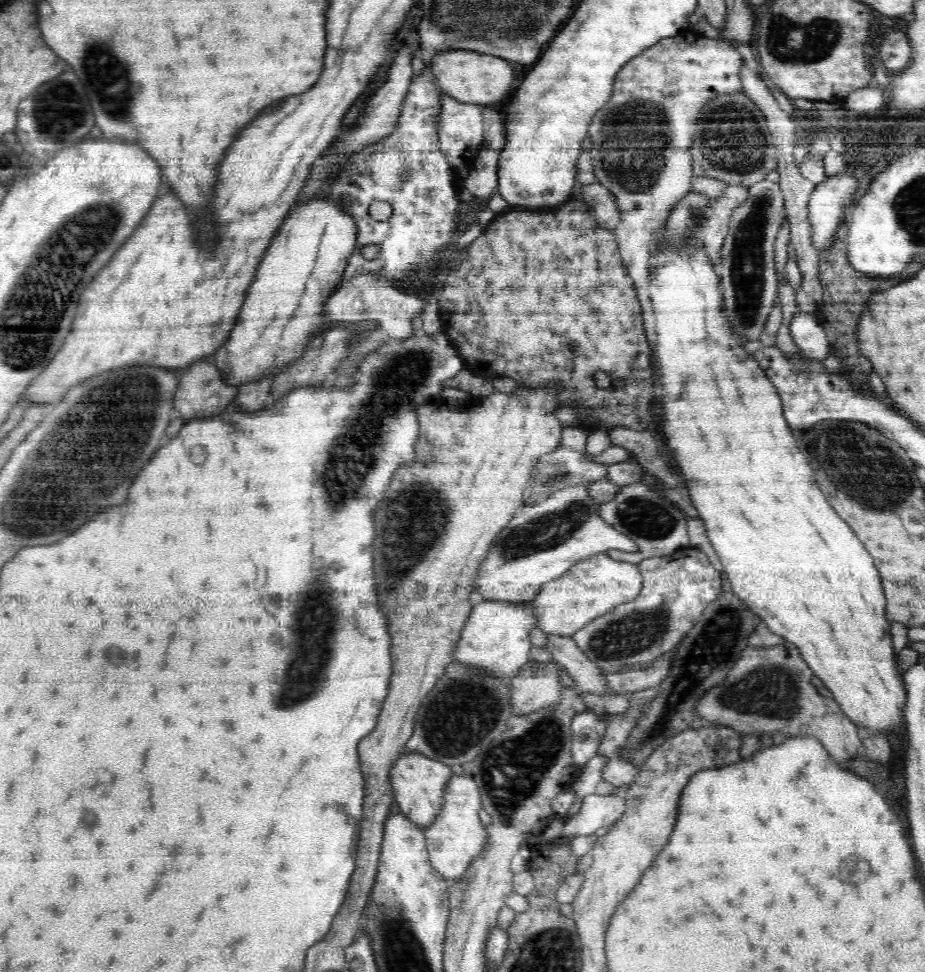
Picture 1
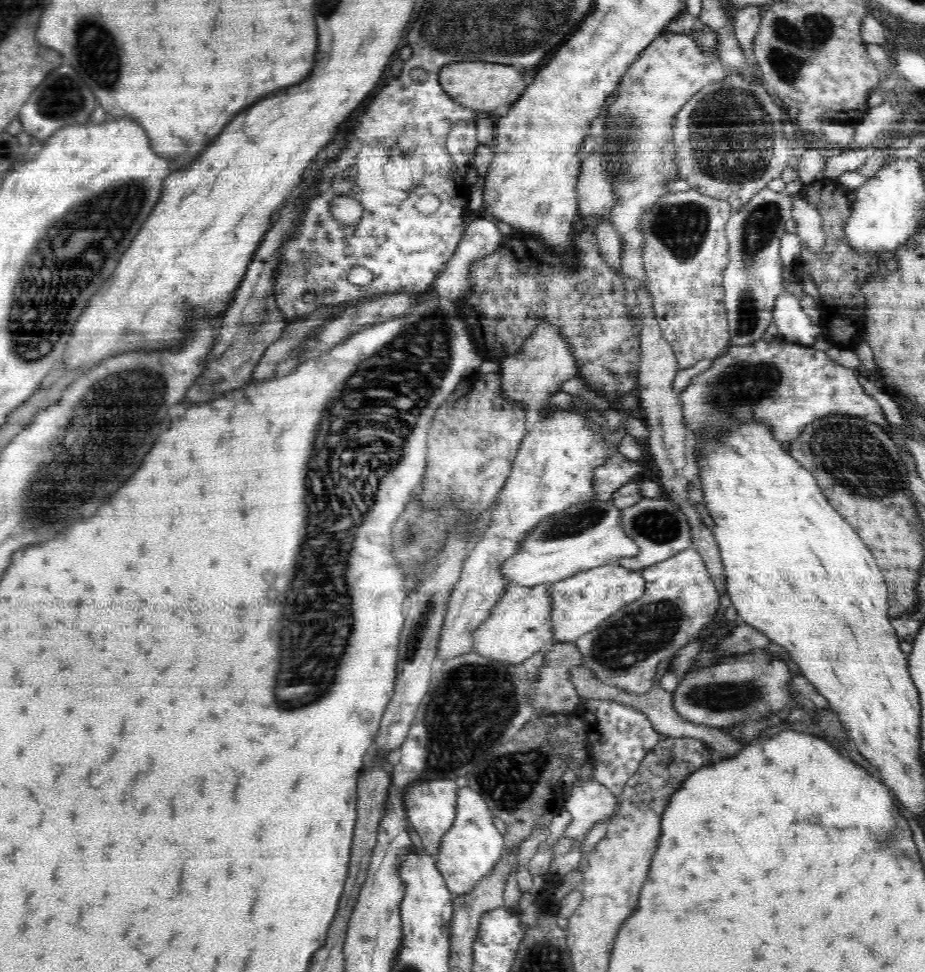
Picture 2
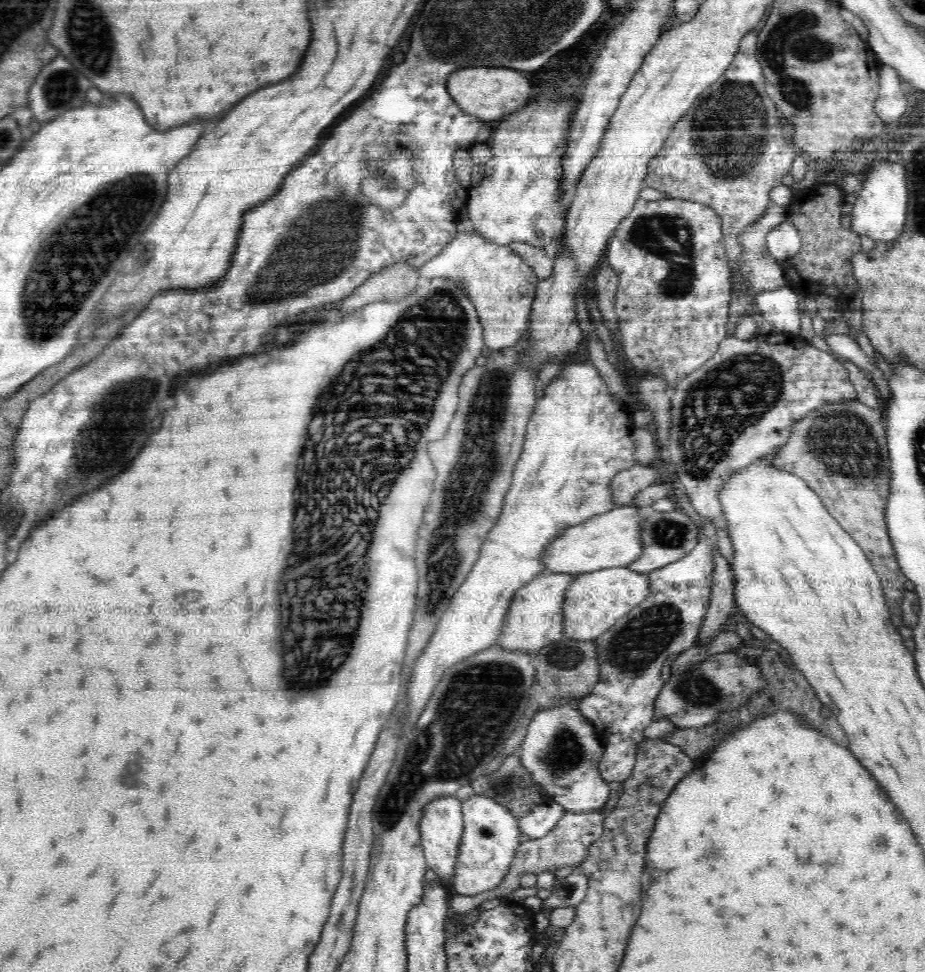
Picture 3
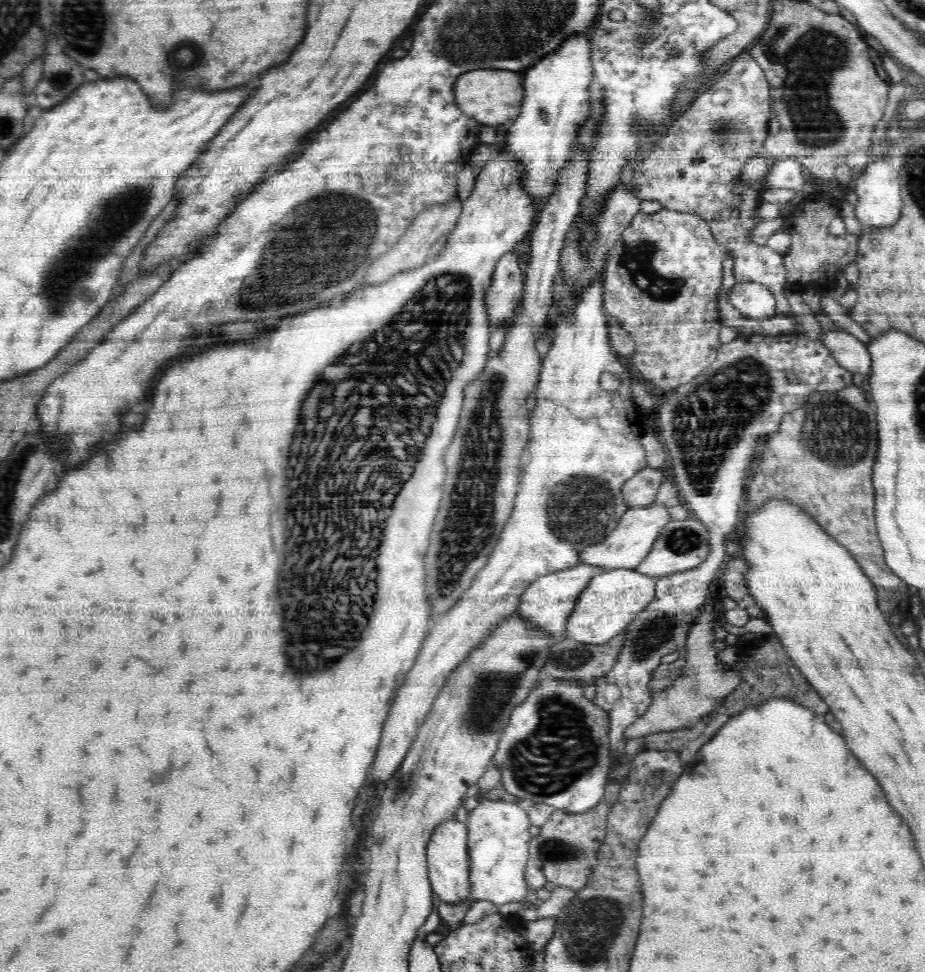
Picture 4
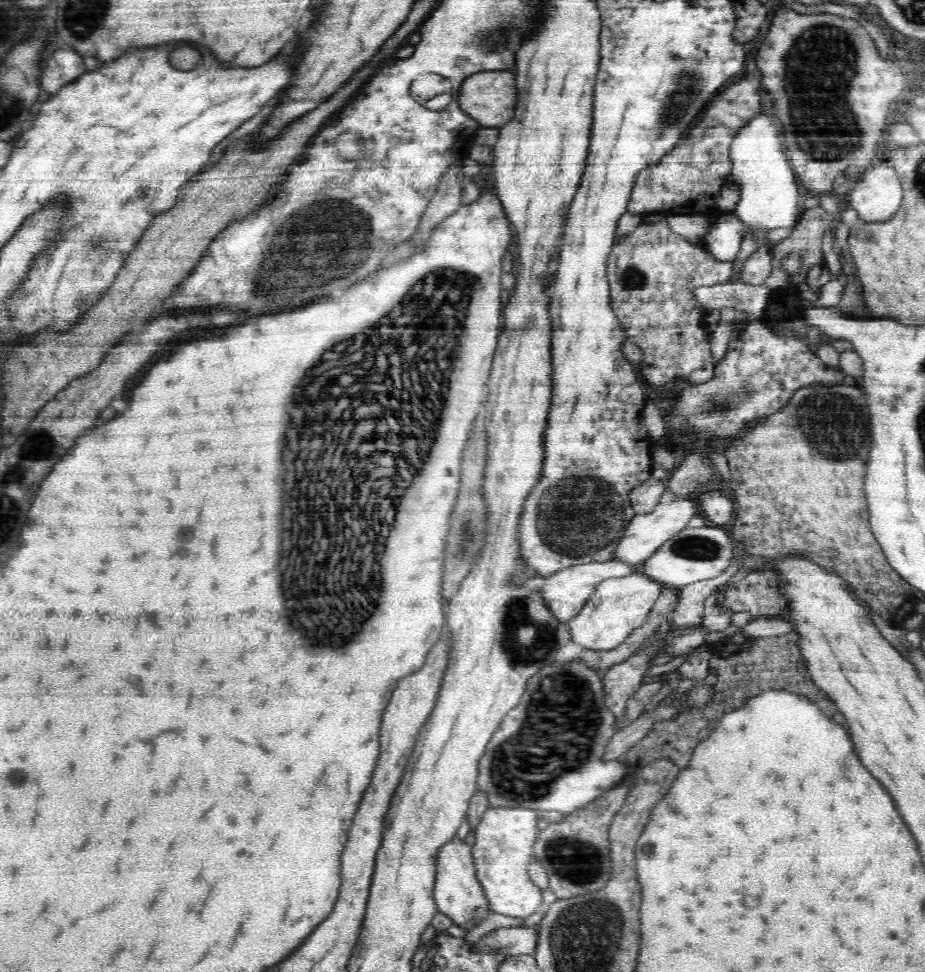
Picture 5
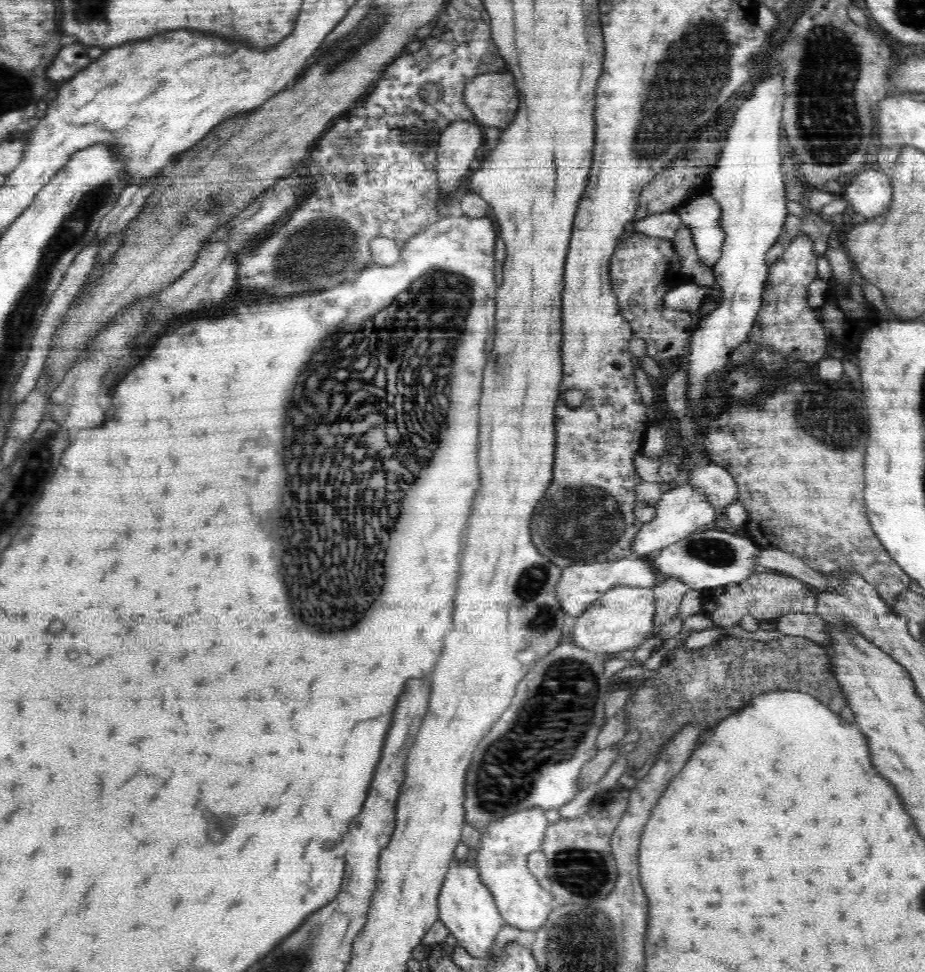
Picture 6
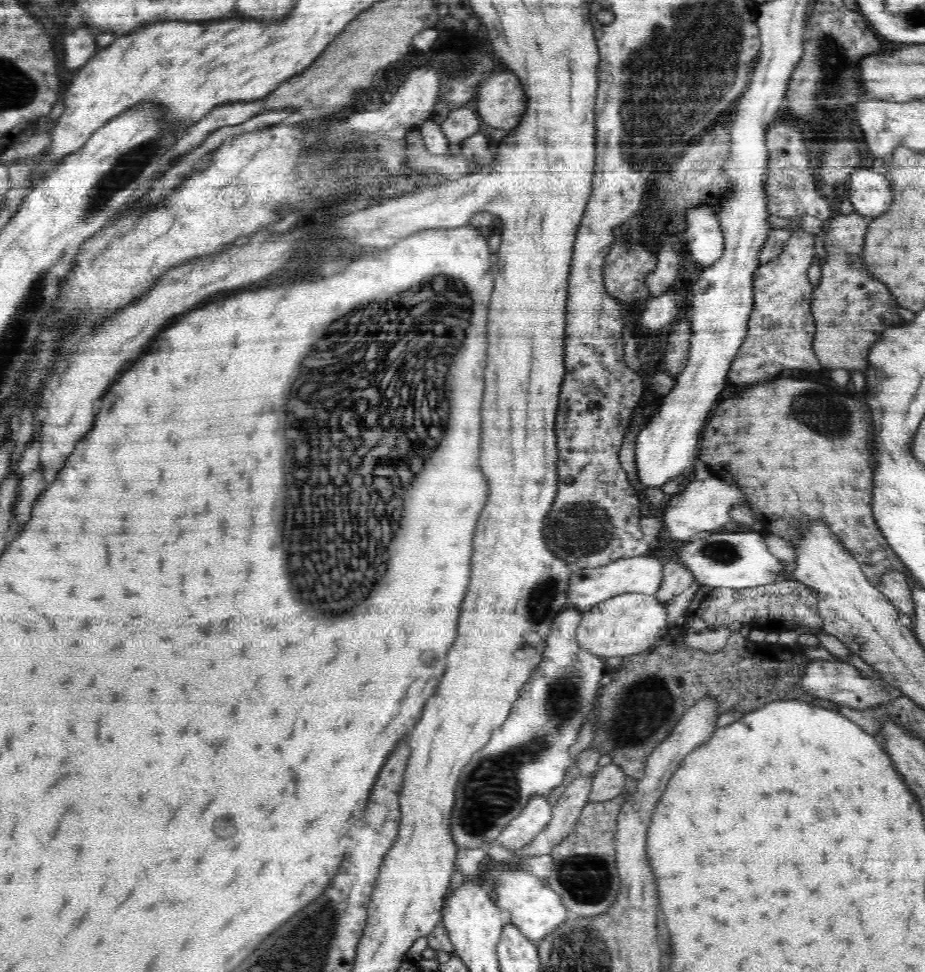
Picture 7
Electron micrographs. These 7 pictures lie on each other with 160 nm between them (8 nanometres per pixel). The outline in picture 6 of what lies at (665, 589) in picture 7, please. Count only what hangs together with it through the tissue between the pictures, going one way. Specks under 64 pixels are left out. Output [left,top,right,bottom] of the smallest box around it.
[648,578,690,638]

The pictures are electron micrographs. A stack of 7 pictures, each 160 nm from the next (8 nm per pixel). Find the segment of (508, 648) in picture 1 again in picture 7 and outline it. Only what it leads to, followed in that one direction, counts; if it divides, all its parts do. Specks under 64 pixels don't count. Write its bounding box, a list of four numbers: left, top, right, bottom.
[567,556,663,613]

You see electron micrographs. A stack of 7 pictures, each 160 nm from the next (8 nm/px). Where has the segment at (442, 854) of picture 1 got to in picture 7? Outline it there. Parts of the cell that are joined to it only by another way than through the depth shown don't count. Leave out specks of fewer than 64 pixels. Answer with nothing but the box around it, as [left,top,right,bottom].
[488,795,568,943]

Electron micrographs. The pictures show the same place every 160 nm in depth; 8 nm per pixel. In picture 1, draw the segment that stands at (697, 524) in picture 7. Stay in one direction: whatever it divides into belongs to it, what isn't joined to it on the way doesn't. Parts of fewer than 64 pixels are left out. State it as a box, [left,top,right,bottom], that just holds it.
[474,486,638,603]

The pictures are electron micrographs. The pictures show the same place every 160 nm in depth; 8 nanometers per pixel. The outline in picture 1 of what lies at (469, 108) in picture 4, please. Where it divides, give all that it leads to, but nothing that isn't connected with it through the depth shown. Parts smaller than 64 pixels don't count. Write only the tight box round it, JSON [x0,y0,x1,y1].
[430,50,516,106]

